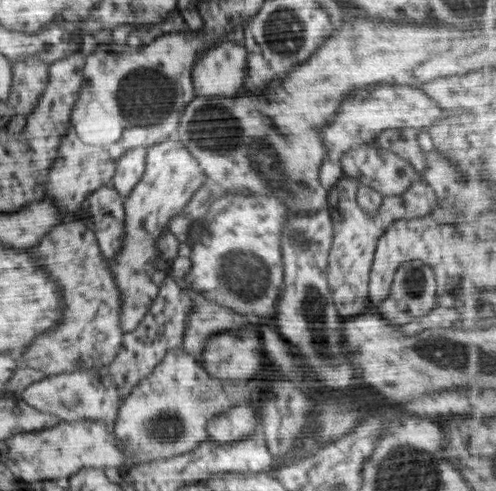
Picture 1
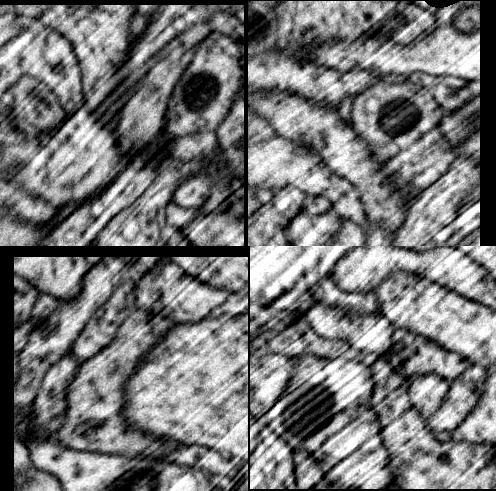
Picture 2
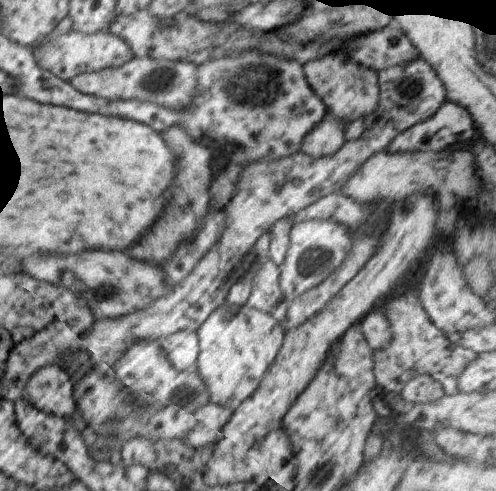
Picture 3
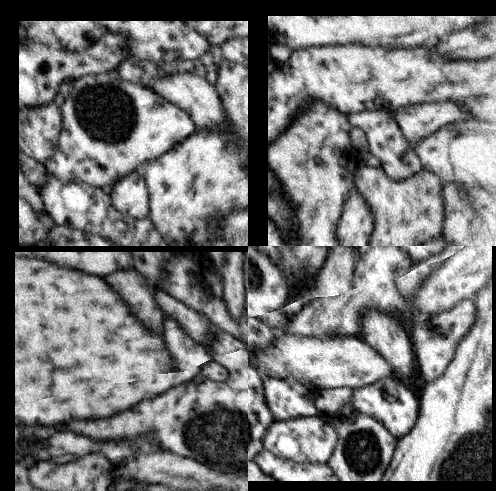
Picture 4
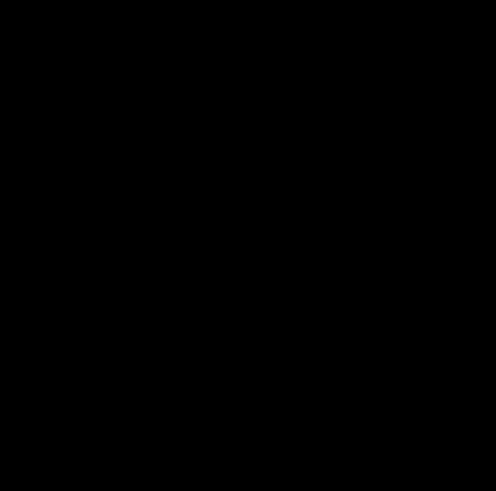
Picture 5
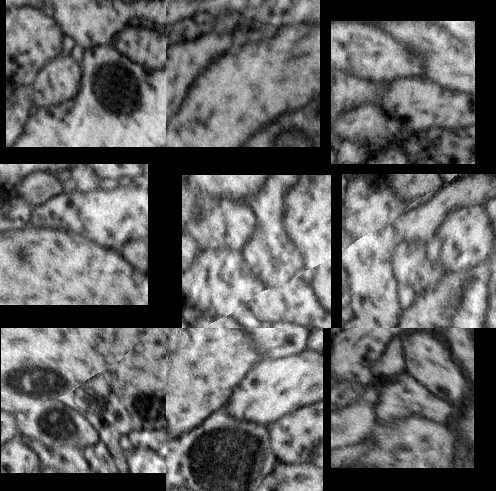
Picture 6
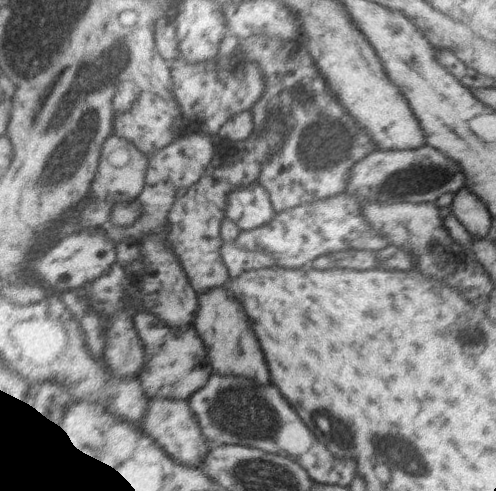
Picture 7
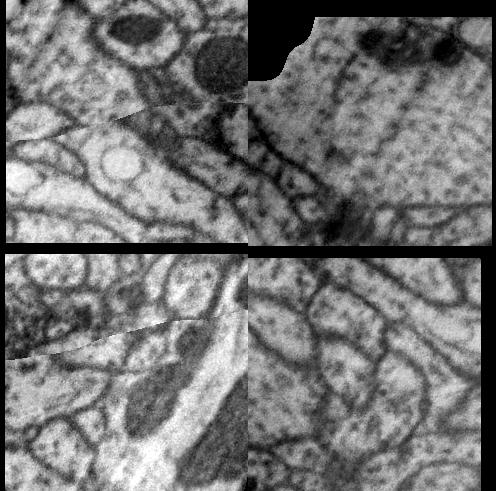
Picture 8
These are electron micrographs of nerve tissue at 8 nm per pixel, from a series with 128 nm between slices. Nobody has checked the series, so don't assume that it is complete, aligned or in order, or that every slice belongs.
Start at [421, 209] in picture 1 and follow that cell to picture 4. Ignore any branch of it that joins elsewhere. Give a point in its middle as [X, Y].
[404, 215]

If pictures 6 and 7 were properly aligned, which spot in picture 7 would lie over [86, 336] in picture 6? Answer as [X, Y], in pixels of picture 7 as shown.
[395, 386]

